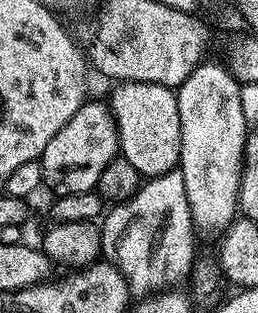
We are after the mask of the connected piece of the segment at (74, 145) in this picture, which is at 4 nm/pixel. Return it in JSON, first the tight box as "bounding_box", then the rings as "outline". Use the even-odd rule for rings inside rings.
{"bounding_box":[41,99,121,193],"outline":[[[90,99],[82,104],[79,110],[47,142],[47,150],[43,150],[41,159],[41,178],[46,185],[58,188],[58,193],[66,192],[92,192],[99,182],[99,174],[107,170],[111,161],[118,159],[121,146],[121,134],[118,131],[117,118],[108,103]]]}

